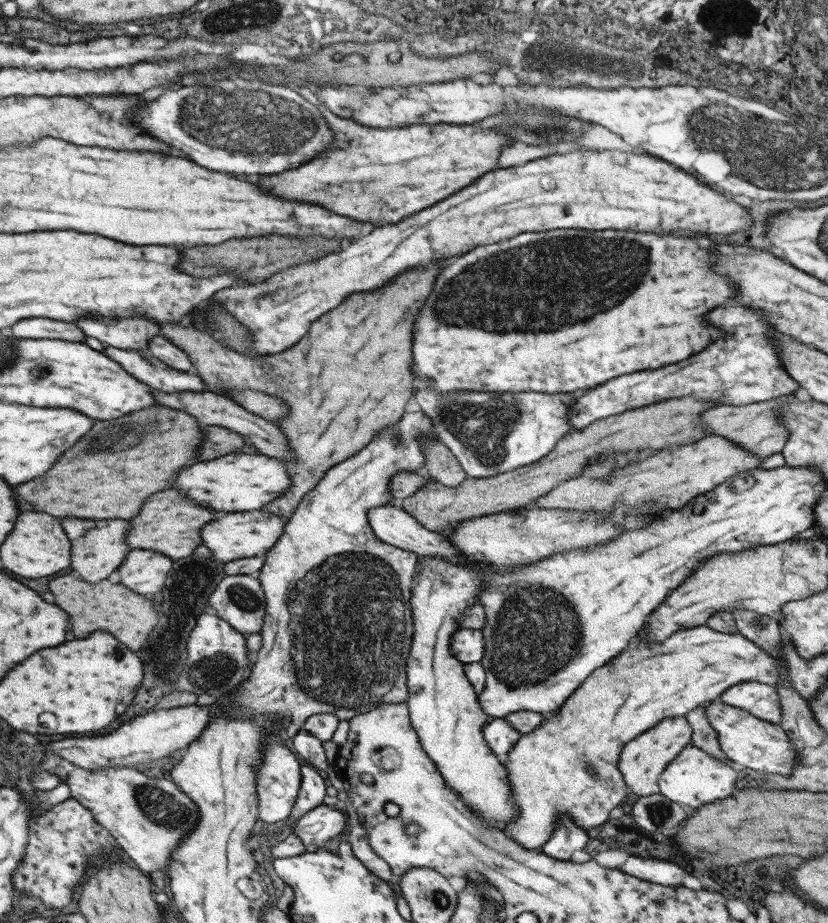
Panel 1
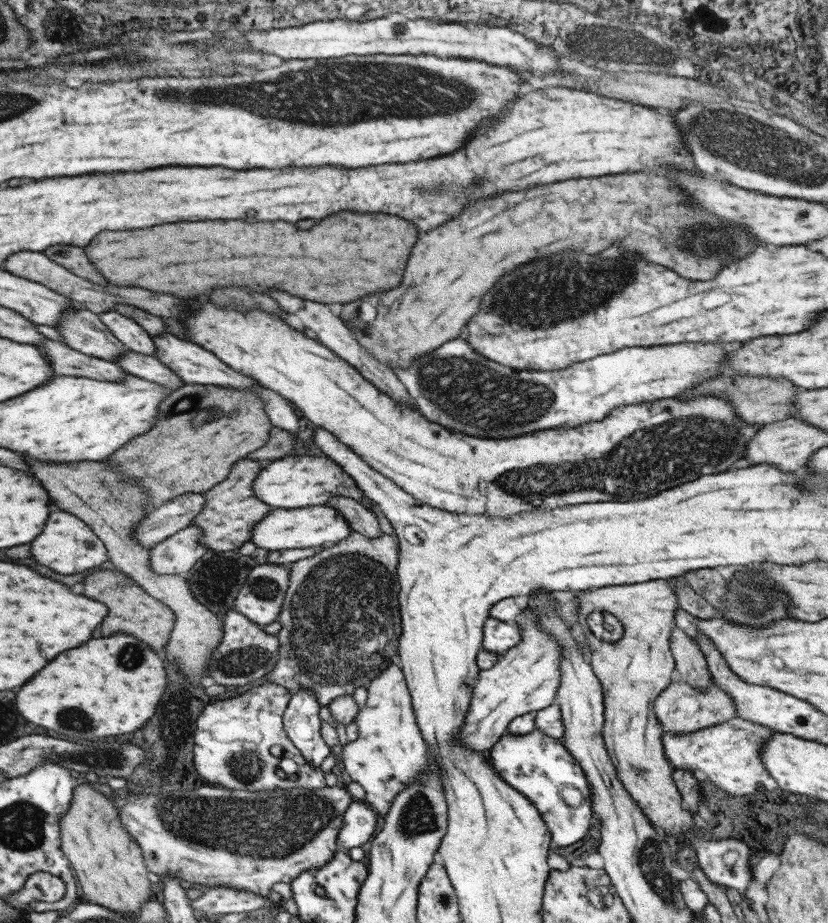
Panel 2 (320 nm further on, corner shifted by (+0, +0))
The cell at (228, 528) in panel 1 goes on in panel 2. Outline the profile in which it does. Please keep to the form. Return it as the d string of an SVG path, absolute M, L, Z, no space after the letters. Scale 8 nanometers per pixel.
M328 506L293 508L293 509L272 509L265 517L253 525L250 540L257 548L276 551L292 548L309 548L331 544L343 540L351 533L349 524L343 520L341 513Z

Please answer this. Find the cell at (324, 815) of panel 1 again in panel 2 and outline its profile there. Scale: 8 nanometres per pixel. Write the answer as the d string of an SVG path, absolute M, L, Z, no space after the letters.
M352 800L343 813L342 825L336 836L340 848L347 850L365 844L373 836L376 815L365 802Z

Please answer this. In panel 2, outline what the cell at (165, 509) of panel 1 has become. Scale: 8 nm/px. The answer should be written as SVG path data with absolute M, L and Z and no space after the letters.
M247 457L238 459L223 480L201 494L203 509L189 523L189 526L197 526L201 530L199 542L207 549L218 551L238 549L243 542L250 540L253 525L259 523L265 514L272 510L259 498L255 498L251 492L254 478L262 469L262 465L265 465L265 462L249 460Z

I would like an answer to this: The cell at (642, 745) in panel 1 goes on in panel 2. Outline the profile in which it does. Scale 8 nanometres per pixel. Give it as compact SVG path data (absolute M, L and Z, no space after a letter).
M674 675L674 679L655 697L652 705L663 733L695 732L736 717L736 708L731 697L717 683L711 683L706 691L698 691L685 681L679 680L677 675Z

